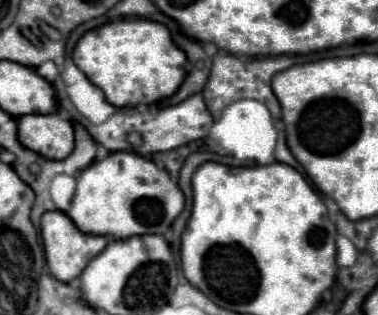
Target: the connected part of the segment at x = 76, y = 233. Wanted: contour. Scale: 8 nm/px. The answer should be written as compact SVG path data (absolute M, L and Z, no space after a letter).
M46 211L42 215L42 241L44 241L44 253L46 253L46 263L48 263L50 273L58 281L70 283L72 279L80 277L84 267L106 247L108 237L82 233L66 213L62 213L62 211Z

